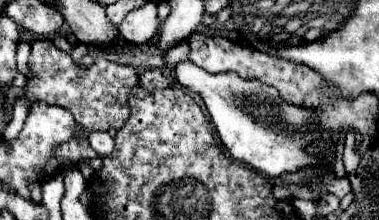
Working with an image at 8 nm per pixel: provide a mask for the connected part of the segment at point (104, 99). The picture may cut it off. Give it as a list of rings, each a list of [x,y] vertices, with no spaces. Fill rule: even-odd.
[[[51,37],[35,39],[31,43],[29,57],[31,79],[27,81],[27,97],[35,101],[45,101],[49,105],[65,107],[73,113],[75,121],[85,127],[87,133],[107,131],[109,127],[121,129],[127,121],[127,93],[139,85],[137,69],[131,65],[113,63],[107,59],[95,59],[91,67],[79,67],[73,63],[71,55],[57,49]]]

